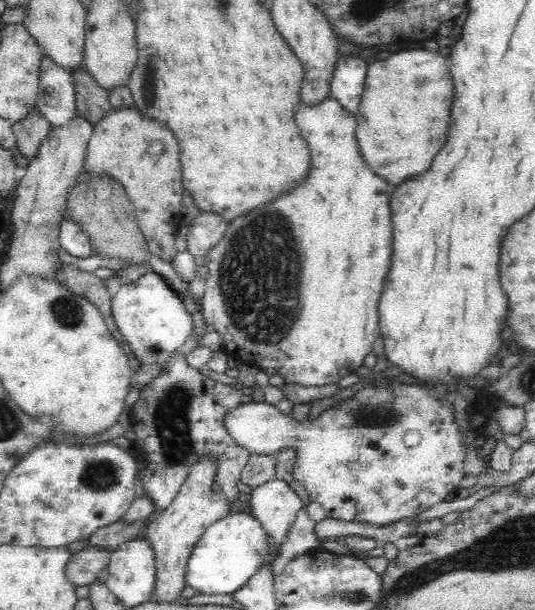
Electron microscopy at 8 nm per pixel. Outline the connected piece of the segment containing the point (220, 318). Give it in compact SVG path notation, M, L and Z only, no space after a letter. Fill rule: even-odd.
M328 97L319 104L307 105L300 102L296 111L296 123L300 127L302 137L308 143L310 155L312 155L312 169L308 173L308 179L302 187L292 189L290 193L277 196L274 203L253 209L250 213L234 218L227 227L224 237L208 252L201 261L210 275L206 282L206 291L201 299L198 299L204 308L203 316L206 324L214 326L216 333L222 337L223 350L228 357L232 357L238 363L246 363L258 366L261 370L274 369L274 373L281 375L286 384L296 384L301 387L324 387L323 385L338 384L347 375L355 373L358 367L362 367L366 355L372 353L372 346L378 338L379 331L379 298L384 290L384 283L391 265L392 256L392 220L391 207L388 195L393 191L393 185L380 179L367 163L364 163L363 155L355 137L356 118L350 112L344 111L338 100ZM262 269L268 269L268 277L260 277L258 273Z

